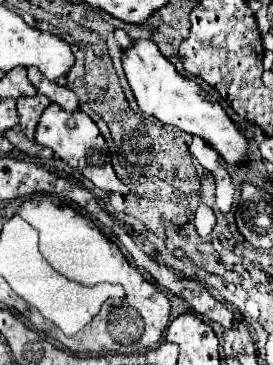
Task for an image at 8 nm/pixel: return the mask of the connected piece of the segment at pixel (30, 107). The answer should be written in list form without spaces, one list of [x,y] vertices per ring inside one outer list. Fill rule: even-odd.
[[[34,95],[34,97],[20,97],[18,99],[18,115],[20,115],[20,127],[28,139],[34,139],[36,125],[40,121],[40,115],[52,101],[44,95]]]

